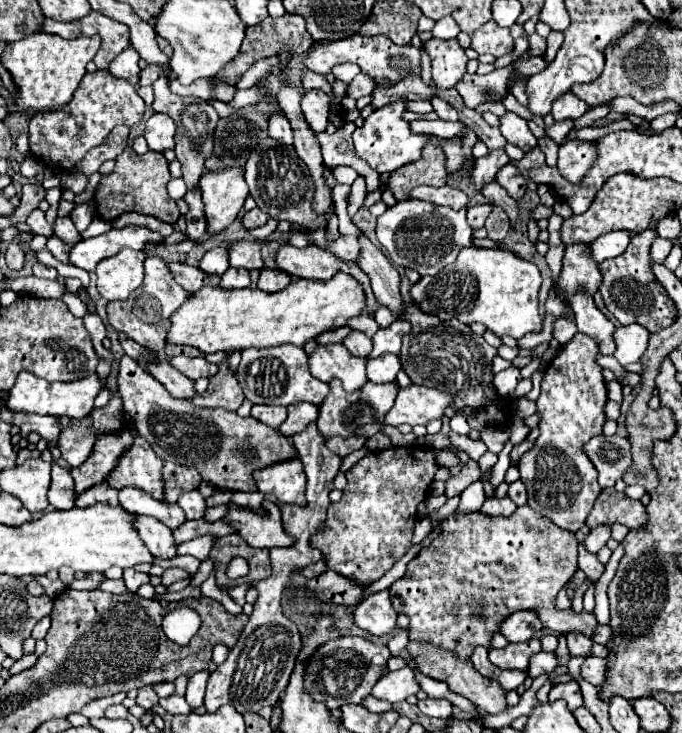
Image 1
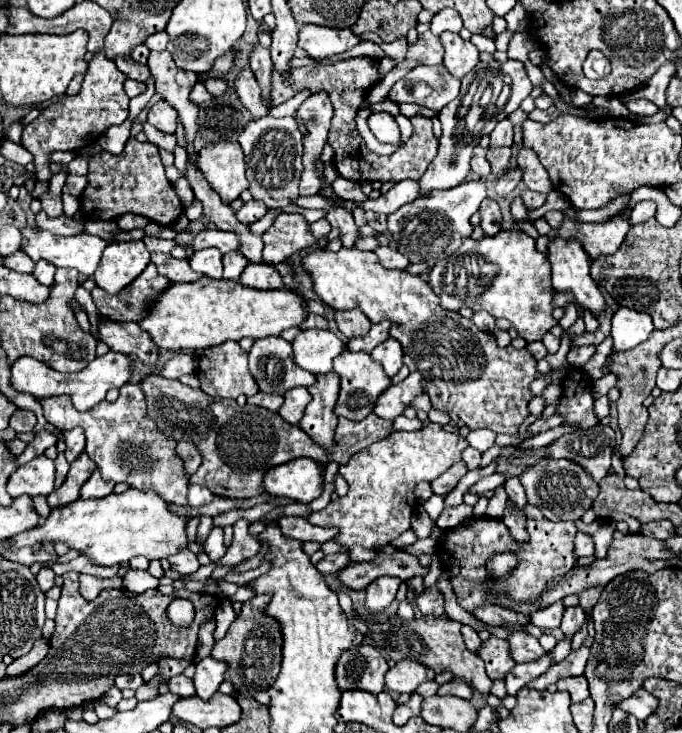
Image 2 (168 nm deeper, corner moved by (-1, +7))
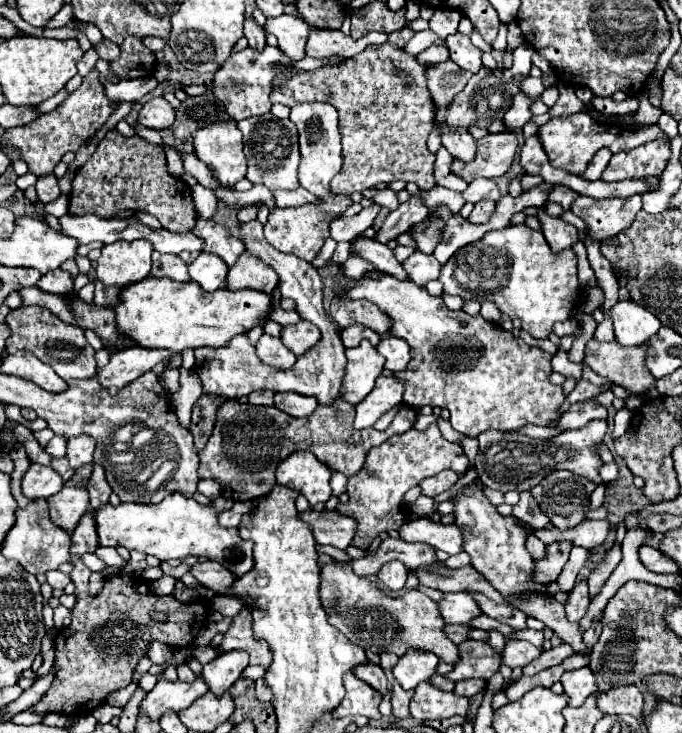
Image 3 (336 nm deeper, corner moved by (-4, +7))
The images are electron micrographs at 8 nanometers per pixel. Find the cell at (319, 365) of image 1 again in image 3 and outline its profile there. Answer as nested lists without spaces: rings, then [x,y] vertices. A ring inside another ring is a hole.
[[[298,322],[294,326],[284,326],[280,338],[296,356],[302,356],[302,352],[308,352],[314,344],[318,344],[320,332],[310,322]]]

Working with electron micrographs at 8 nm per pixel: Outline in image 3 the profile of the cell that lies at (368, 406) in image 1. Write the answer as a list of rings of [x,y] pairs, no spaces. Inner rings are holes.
[[[362,340],[356,348],[348,348],[346,358],[348,366],[340,396],[356,406],[374,390],[376,378],[382,376],[384,360],[368,340]]]

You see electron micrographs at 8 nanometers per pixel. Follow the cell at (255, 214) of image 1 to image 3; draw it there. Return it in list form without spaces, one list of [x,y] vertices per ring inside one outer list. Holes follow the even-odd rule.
[[[260,204],[244,206],[244,208],[240,208],[240,210],[238,210],[238,220],[240,220],[240,222],[250,222],[250,220],[256,220],[258,210],[260,210]]]

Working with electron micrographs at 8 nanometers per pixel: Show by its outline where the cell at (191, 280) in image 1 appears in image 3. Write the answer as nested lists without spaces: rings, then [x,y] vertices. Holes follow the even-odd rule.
[[[152,254],[152,276],[172,278],[176,282],[190,282],[188,264],[174,254]]]

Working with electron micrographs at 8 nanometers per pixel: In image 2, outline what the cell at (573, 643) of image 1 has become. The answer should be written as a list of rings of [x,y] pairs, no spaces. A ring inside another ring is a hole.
[[[571,606],[571,608],[565,608],[565,614],[563,614],[563,620],[561,620],[561,630],[565,636],[573,636],[575,632],[579,632],[579,628],[583,626],[585,622],[585,612],[581,606]]]

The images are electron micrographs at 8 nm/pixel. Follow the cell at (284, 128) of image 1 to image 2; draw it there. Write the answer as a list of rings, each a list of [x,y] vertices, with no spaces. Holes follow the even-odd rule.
[[[255,46],[251,56],[249,56],[249,62],[251,62],[251,70],[257,74],[257,80],[259,80],[261,88],[263,88],[263,102],[267,104],[269,80],[271,80],[271,72],[273,72],[273,62],[271,62],[269,50],[263,48],[263,46]]]

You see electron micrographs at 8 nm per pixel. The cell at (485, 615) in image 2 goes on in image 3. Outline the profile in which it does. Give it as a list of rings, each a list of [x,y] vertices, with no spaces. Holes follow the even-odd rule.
[[[466,592],[444,594],[444,598],[438,604],[446,624],[470,624],[480,614],[478,602],[474,602],[474,598]]]

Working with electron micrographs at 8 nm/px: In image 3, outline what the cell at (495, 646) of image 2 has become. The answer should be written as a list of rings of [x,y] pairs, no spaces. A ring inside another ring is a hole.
[[[466,640],[458,648],[460,648],[460,662],[448,674],[448,678],[454,682],[466,680],[466,678],[490,680],[502,664],[502,654],[496,652],[490,646],[490,642]]]

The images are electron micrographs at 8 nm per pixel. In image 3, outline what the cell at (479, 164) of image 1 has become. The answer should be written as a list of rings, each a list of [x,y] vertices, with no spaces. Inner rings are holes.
[[[518,94],[518,96],[514,96],[514,102],[512,102],[512,106],[508,108],[508,112],[504,114],[504,126],[506,126],[506,130],[508,132],[516,132],[516,130],[520,130],[528,120],[530,120],[530,104],[532,104],[532,100],[526,96],[526,94]]]

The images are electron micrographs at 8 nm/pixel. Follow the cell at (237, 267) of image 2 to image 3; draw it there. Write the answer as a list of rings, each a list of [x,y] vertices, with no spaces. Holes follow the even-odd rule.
[[[198,218],[196,224],[194,224],[194,228],[192,228],[192,232],[198,238],[204,238],[206,240],[204,252],[218,254],[228,266],[234,266],[238,262],[238,256],[242,256],[242,252],[244,252],[242,240],[238,240],[232,234],[228,234],[222,226],[214,224],[212,220]]]

